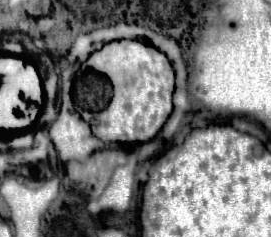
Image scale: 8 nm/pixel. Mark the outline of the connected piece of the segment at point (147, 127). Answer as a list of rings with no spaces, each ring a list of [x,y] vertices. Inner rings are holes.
[[[137,39],[111,41],[111,43],[105,43],[99,51],[95,51],[85,61],[83,71],[85,69],[93,69],[93,71],[109,77],[109,81],[113,85],[113,97],[103,111],[93,113],[93,111],[87,111],[87,109],[79,109],[81,117],[85,121],[89,121],[93,133],[101,141],[105,141],[105,143],[145,143],[145,141],[151,141],[159,135],[161,127],[165,125],[165,121],[173,113],[173,93],[175,93],[175,69],[173,69],[171,61],[167,59],[167,55],[163,51],[159,51],[151,43],[143,43],[143,41],[137,41]]]

